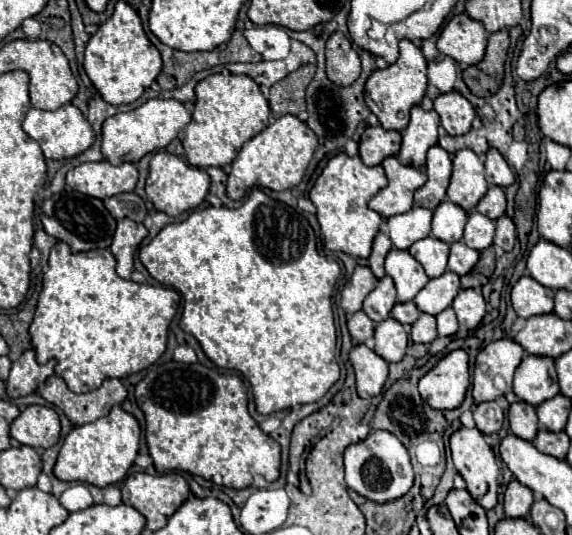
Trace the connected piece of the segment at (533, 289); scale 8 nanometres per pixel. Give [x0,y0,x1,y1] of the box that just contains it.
[512,275,554,317]

